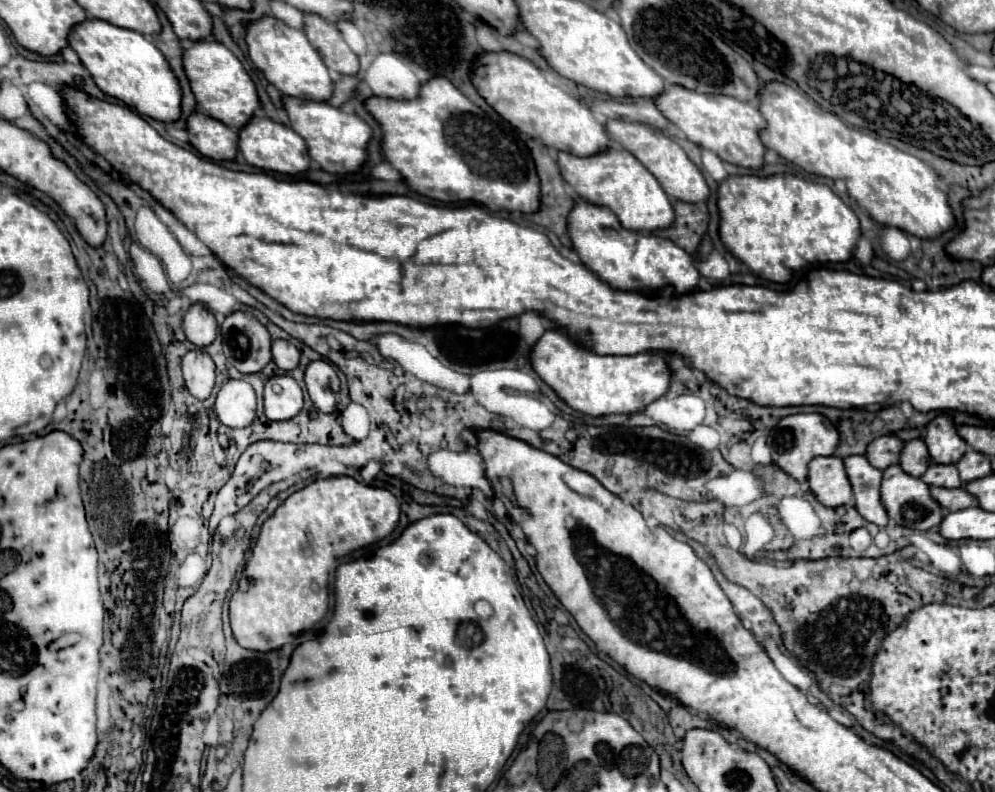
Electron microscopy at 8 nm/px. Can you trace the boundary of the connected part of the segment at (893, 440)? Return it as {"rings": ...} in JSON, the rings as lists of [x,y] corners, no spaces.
{"rings":[[[889,434],[889,436],[875,438],[869,444],[869,450],[865,456],[869,458],[871,466],[877,466],[877,470],[885,470],[885,468],[893,466],[895,462],[899,462],[901,448],[903,448],[903,442],[897,436]]]}

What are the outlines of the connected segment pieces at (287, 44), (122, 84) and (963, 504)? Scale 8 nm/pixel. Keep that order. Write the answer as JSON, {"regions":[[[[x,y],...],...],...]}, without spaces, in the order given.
{"regions":[[[[261,18],[247,28],[247,44],[253,64],[283,96],[315,102],[327,102],[333,96],[331,74],[301,30],[295,30],[277,18]]],[[[85,20],[69,34],[71,48],[79,54],[83,66],[93,76],[95,84],[107,94],[121,100],[125,106],[137,110],[143,116],[171,124],[181,116],[181,86],[173,74],[169,62],[147,36],[113,26],[101,20]]],[[[931,488],[931,494],[933,498],[937,498],[937,502],[941,502],[941,508],[947,512],[957,512],[975,506],[975,498],[963,488]]]]}

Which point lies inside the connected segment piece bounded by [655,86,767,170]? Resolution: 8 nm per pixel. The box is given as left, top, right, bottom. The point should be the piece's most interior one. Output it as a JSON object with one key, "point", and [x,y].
{"point":[732,129]}

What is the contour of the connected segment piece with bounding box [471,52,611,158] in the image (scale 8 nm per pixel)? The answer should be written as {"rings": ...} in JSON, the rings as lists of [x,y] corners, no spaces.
{"rings":[[[487,52],[485,60],[473,72],[473,84],[487,104],[523,134],[539,138],[545,146],[585,158],[611,148],[605,124],[595,120],[593,112],[579,100],[551,84],[543,72],[529,60],[511,52]]]}

